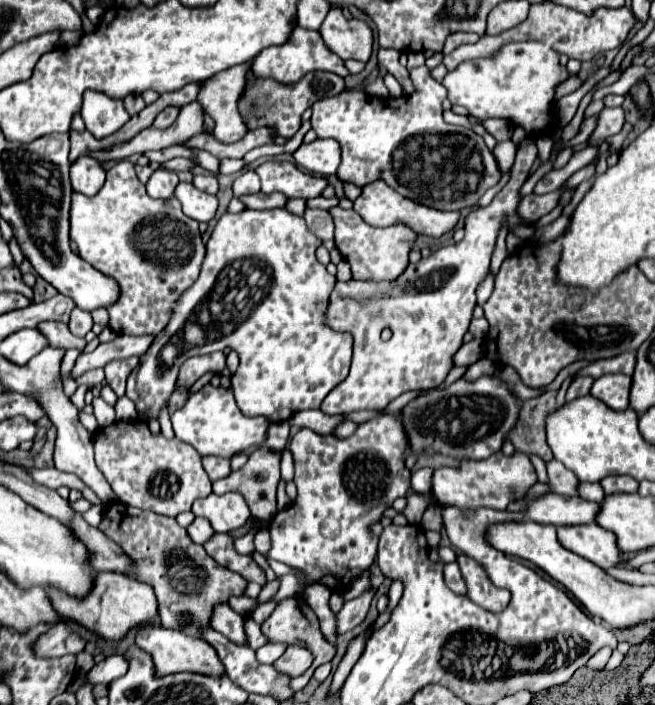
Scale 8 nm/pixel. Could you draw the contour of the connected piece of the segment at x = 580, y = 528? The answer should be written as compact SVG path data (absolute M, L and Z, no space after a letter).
M578 524L578 526L558 526L558 542L594 562L596 566L608 570L610 566L616 566L620 562L620 550L616 546L614 534L606 532L604 528L598 528L598 524Z

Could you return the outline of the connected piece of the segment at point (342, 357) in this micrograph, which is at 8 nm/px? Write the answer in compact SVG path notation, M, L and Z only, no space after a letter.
M276 208L276 210L244 210L240 214L224 214L220 218L220 222L216 224L216 228L214 228L214 232L212 232L212 236L210 236L210 240L206 244L206 258L204 258L202 272L200 272L198 280L180 296L178 304L174 306L174 316L172 316L170 324L160 334L156 334L154 344L148 348L146 356L140 356L140 364L128 376L126 396L136 404L136 410L140 414L148 412L150 418L158 418L158 412L160 412L162 404L166 404L166 400L174 392L174 376L178 376L178 368L180 368L182 360L188 360L188 358L198 356L198 354L218 352L218 350L224 350L224 348L230 348L230 350L238 352L240 364L237 371L230 377L230 380L236 404L246 416L266 416L266 420L270 420L270 422L284 422L284 420L290 420L300 410L320 408L320 404L326 398L326 394L348 376L350 352L352 352L350 336L346 336L344 332L334 332L334 330L326 328L324 314L326 314L326 304L328 304L330 292L334 290L336 278L332 274L328 274L326 266L322 266L316 260L316 250L318 250L320 244L322 242L308 230L308 226L306 226L302 216L294 216L292 212L282 210L282 208Z

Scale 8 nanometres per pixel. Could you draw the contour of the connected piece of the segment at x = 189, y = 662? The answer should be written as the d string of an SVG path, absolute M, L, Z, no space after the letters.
M160 620L148 622L144 624L138 632L136 632L136 644L140 648L146 648L146 652L152 654L154 658L154 666L156 666L156 676L166 676L166 674L176 674L176 672L202 672L202 674L222 674L222 662L218 660L214 648L210 644L206 644L200 638L192 638L186 636L184 632L166 628L160 624Z

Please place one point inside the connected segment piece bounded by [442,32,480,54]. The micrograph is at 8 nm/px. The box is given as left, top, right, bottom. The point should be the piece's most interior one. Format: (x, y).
(457, 39)

